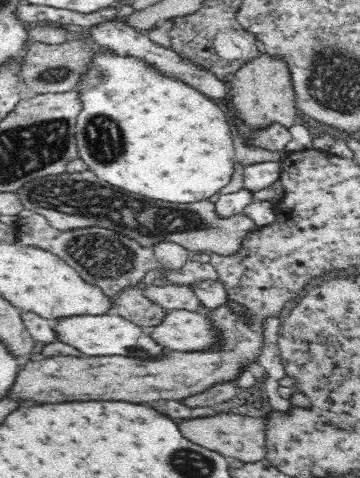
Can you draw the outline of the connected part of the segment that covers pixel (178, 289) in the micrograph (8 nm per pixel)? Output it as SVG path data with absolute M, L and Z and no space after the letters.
M164 284L164 286L144 286L144 294L158 302L166 310L188 310L188 312L198 312L202 306L200 298L196 296L196 290L188 284Z

